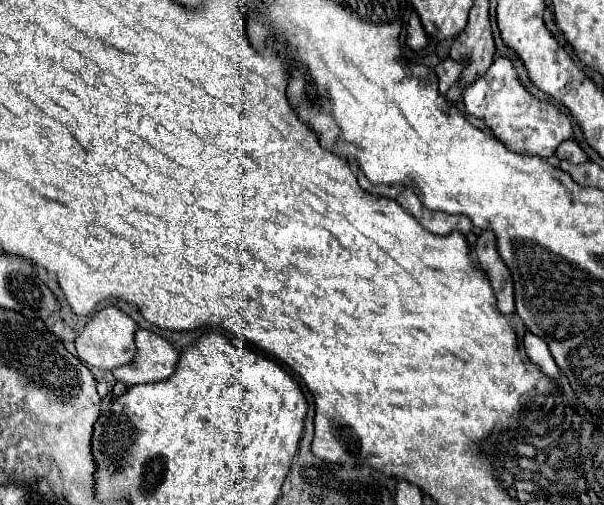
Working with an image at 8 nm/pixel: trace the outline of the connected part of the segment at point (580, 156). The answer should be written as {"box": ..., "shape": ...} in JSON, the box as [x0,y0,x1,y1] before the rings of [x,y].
{"box":[555,139,587,163],"shape":[[[567,139],[563,141],[557,151],[555,151],[555,157],[557,159],[571,159],[571,163],[585,163],[587,161],[587,155],[583,153],[583,149],[573,141],[573,139]]]}

